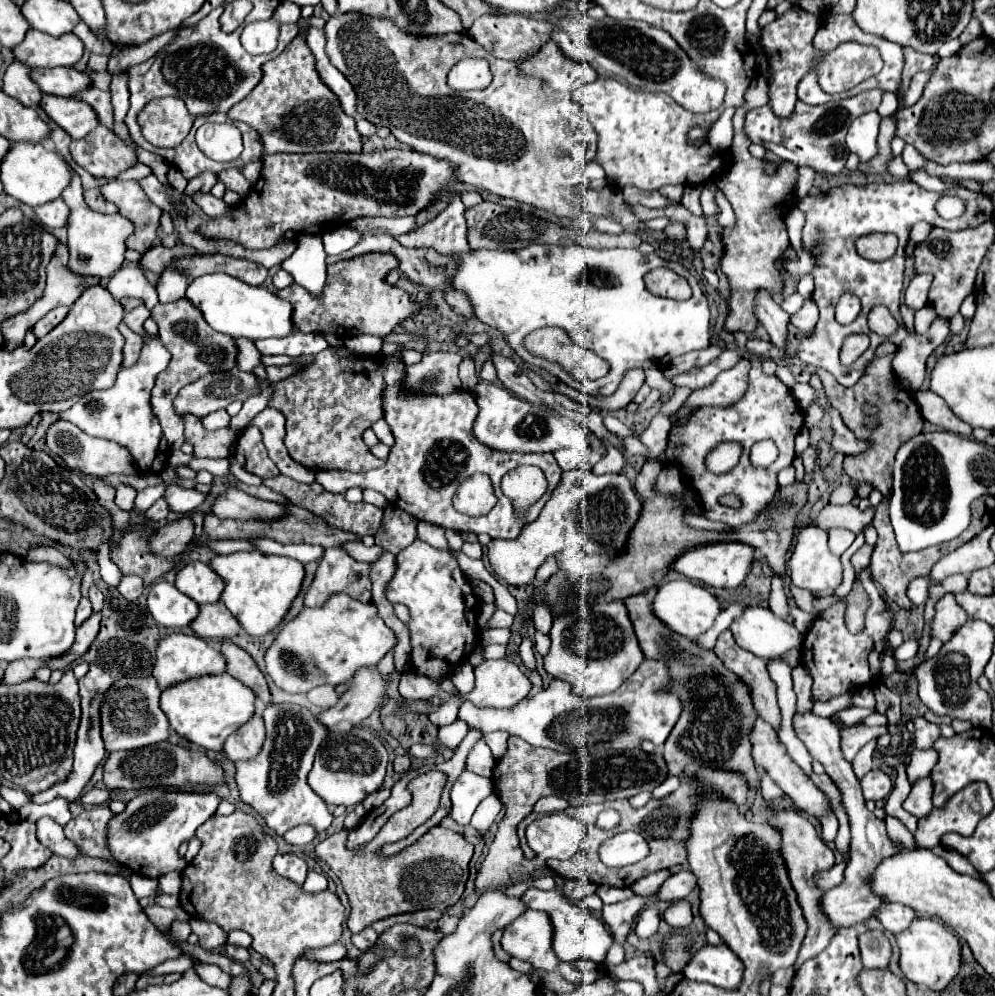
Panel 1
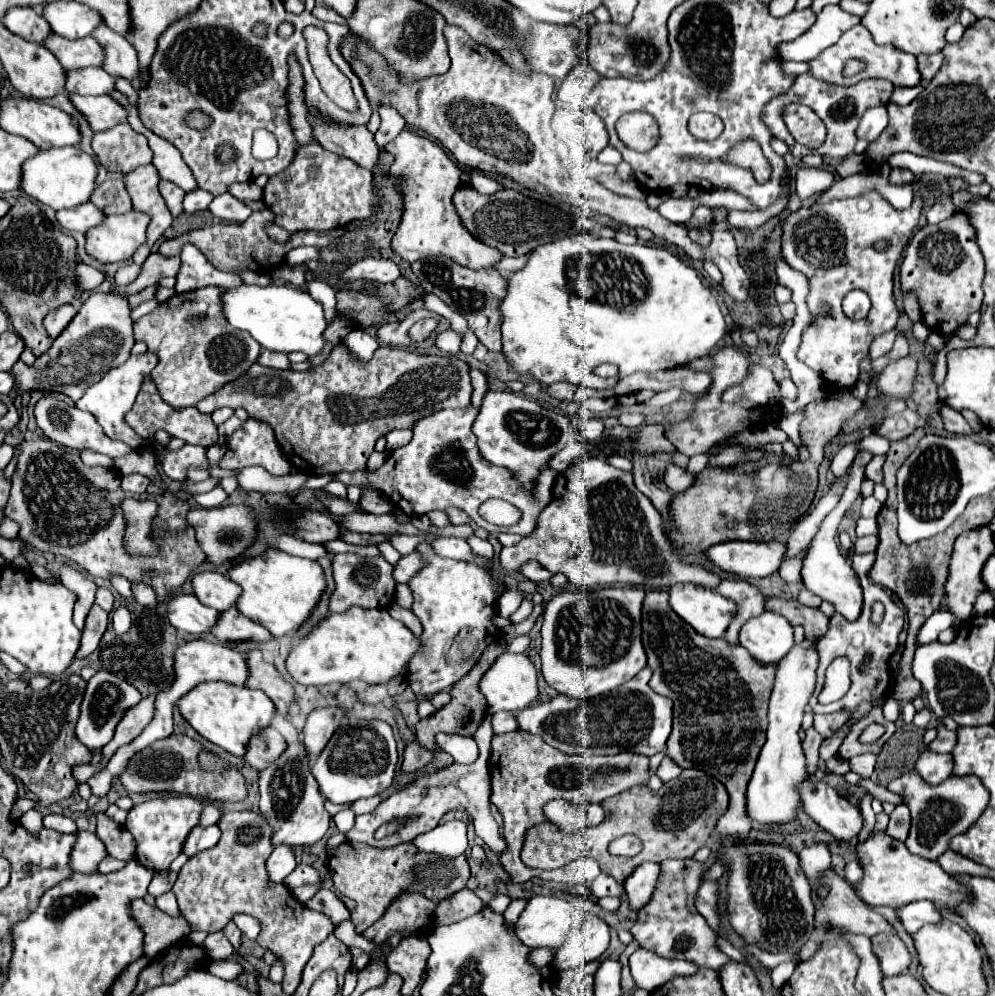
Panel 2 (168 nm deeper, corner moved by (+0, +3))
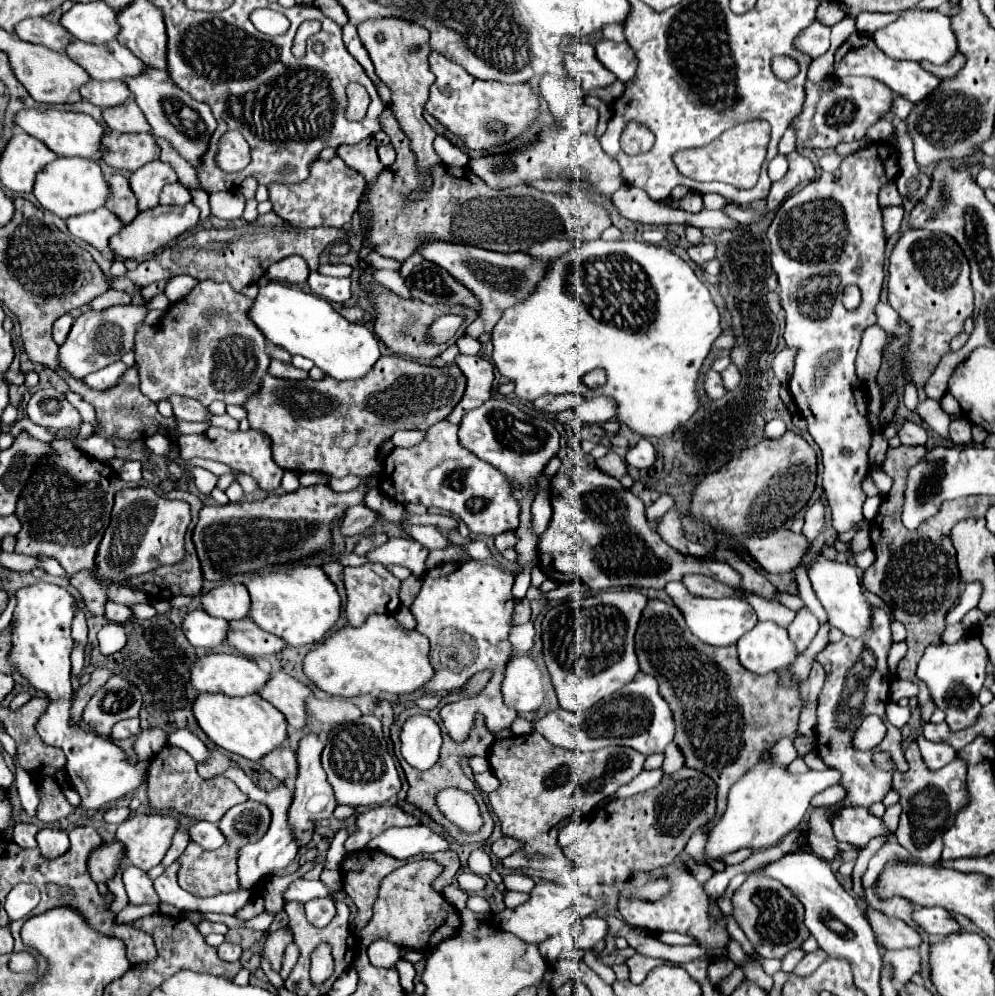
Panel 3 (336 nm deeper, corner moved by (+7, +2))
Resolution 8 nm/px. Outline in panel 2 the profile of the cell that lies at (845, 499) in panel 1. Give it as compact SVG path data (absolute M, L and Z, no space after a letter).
M870 434L859 443L859 451L872 454L886 454L890 447L890 441L879 435Z

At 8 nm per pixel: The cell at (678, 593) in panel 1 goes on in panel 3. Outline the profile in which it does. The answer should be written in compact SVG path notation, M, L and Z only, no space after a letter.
M668 582L664 590L670 594L670 598L682 610L690 632L694 636L698 636L704 644L712 644L712 646L718 646L718 648L736 644L740 640L740 636L744 636L744 632L750 632L758 624L754 608L740 598L700 598L700 596L692 596L682 582Z

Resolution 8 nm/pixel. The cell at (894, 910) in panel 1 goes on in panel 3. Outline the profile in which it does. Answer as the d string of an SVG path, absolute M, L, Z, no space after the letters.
M916 906L912 918L930 934L930 936L948 936L960 932L960 924L944 908L924 908Z

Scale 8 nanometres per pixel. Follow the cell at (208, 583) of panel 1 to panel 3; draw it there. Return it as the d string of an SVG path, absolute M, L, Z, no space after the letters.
M222 584L202 596L204 610L214 618L242 620L248 616L250 596L244 584Z

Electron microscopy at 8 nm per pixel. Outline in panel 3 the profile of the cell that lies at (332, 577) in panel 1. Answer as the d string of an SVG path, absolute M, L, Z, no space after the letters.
M364 564L358 568L346 566L344 568L344 584L346 584L346 594L348 594L348 604L346 604L346 616L352 626L364 624L364 620L372 614L394 614L400 606L398 590L400 590L400 580L392 576L386 566L382 564Z

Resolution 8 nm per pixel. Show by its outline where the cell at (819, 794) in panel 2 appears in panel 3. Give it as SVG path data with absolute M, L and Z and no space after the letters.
M866 808L838 810L832 818L832 826L834 826L834 836L838 842L848 842L856 848L864 848L876 836L890 838L892 834L882 822L882 818L876 818Z

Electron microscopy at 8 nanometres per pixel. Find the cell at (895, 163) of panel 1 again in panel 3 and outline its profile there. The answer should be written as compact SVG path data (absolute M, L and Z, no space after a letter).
M890 182L880 192L880 206L902 206L902 196L896 190L896 184Z

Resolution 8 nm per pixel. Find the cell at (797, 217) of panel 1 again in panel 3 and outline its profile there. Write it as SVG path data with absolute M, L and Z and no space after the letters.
M884 208L884 236L886 240L898 232L900 222L902 222L904 210L902 208Z

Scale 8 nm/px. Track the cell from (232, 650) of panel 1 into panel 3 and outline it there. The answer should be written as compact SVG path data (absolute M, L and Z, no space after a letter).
M284 672L274 674L260 692L264 700L272 702L286 716L294 730L302 730L306 726L306 698L310 694L312 690L308 686Z

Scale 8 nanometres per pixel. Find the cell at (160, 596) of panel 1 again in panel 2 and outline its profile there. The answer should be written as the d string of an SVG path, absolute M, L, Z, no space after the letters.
M187 593L171 595L171 599L167 599L165 605L167 605L167 619L171 621L171 625L177 631L185 631L191 635L207 633L219 617L219 611L199 603L195 595Z

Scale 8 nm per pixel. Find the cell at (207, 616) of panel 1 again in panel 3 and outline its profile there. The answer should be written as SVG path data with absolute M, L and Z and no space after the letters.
M250 618L230 622L228 644L238 652L242 652L244 656L268 656L268 654L278 654L286 648L284 640L262 630Z

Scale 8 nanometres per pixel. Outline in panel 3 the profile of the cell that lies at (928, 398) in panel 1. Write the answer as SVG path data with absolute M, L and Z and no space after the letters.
M966 418L956 420L950 424L950 438L956 446L966 446L972 442L972 434L970 434L970 422Z

